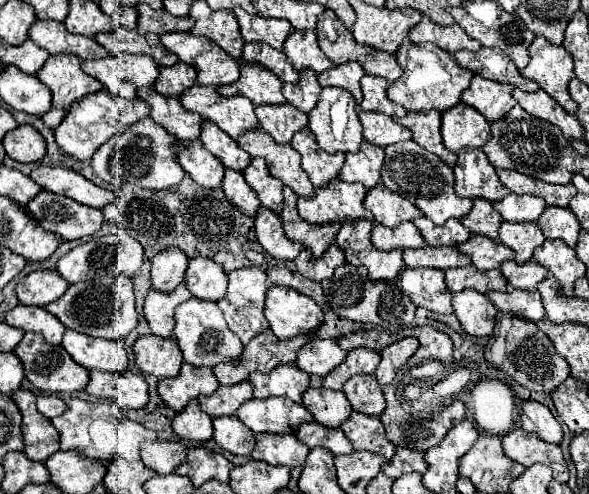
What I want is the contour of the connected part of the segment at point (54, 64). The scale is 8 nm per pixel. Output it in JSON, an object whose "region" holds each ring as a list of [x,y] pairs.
{"region":[[[51,55],[39,69],[37,77],[51,89],[53,107],[49,113],[41,115],[49,129],[55,129],[67,115],[73,101],[83,95],[99,91],[103,85],[81,71],[81,61],[75,55]]]}

